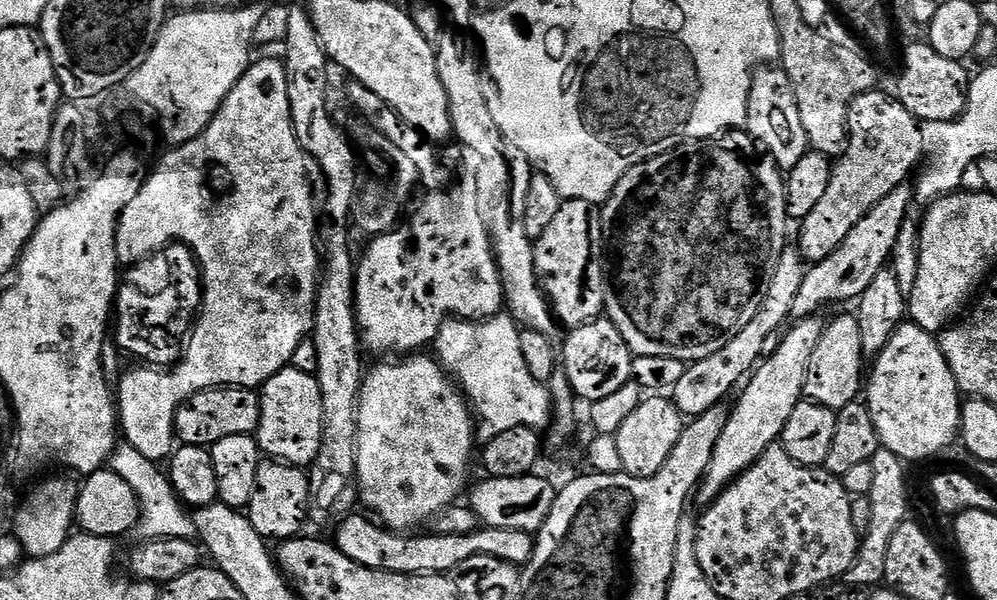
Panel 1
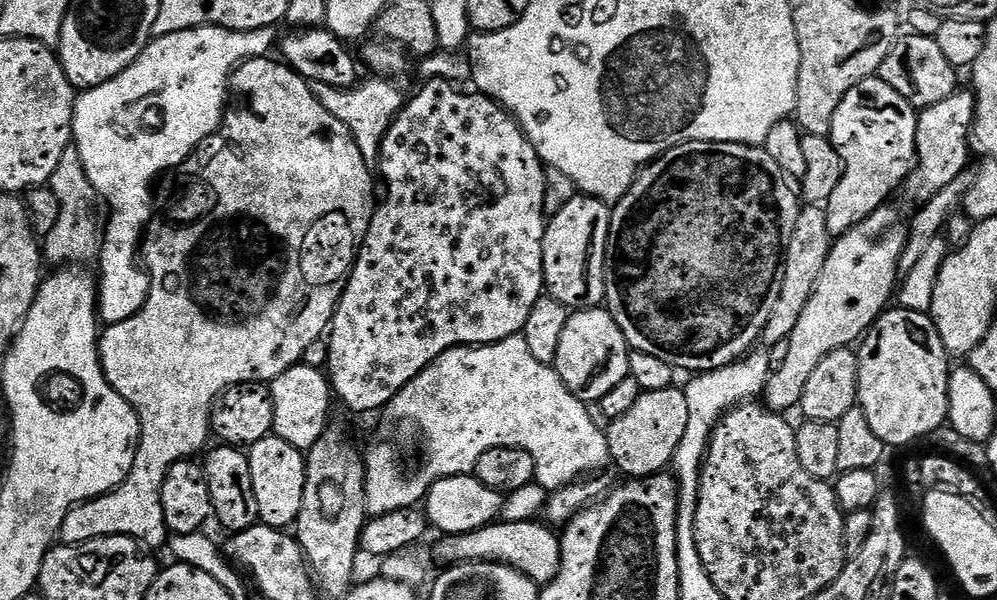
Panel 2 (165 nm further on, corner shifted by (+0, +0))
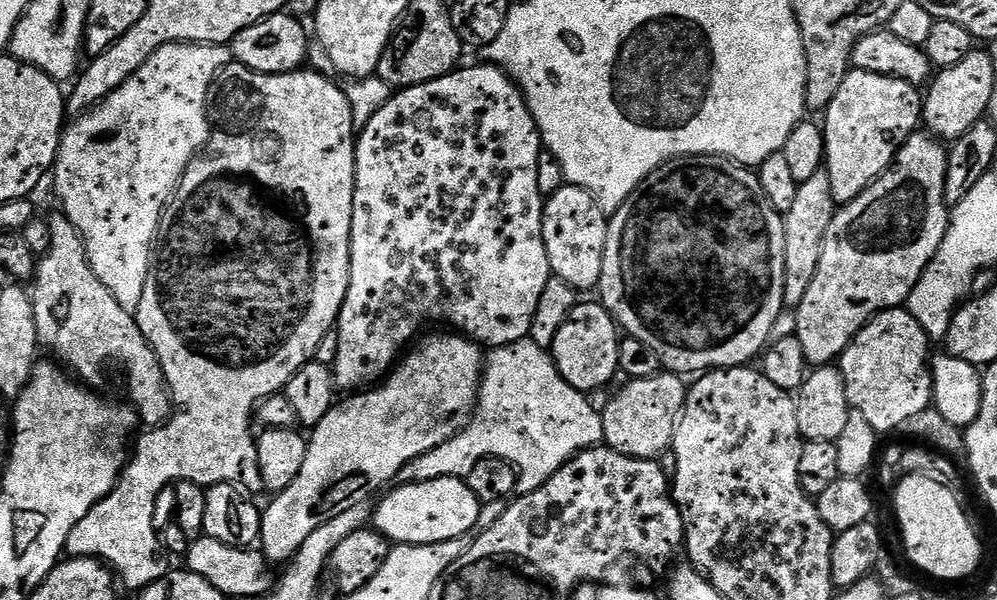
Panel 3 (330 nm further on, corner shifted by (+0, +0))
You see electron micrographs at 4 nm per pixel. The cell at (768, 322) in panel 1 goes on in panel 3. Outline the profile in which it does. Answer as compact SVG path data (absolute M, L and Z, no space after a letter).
M822 170L814 174L814 178L806 178L806 182L796 185L794 202L786 209L784 216L786 234L784 303L789 309L795 310L800 307L802 298L806 298L806 290L810 290L810 282L814 282L814 274L822 258L824 235L837 211L838 205L830 190L827 171Z

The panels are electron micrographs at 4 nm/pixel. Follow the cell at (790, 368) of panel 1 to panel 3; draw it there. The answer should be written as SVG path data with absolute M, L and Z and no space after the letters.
M914 134L906 141L898 150L896 159L886 169L878 179L873 182L868 189L862 194L858 194L858 198L854 198L851 202L843 205L837 211L836 217L830 222L830 226L824 235L824 245L822 246L822 258L818 262L818 270L814 274L814 282L810 282L810 290L806 290L806 298L802 298L800 307L795 309L796 314L796 337L798 342L802 342L802 354L808 359L809 365L812 366L828 366L833 363L846 349L852 345L852 340L862 331L862 329L872 321L873 316L877 316L880 312L885 312L891 308L899 308L907 305L908 296L914 290L914 286L918 282L918 278L922 278L922 274L926 270L926 266L934 258L934 254L938 254L938 246L942 246L942 238L948 229L948 221L950 219L950 207L944 200L944 183L947 178L947 160L948 152L945 145L939 139L933 138L931 135Z

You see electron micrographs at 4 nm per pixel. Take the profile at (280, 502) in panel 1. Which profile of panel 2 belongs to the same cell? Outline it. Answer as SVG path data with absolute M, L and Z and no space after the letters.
M273 434L251 444L247 454L250 478L254 481L254 498L258 502L259 523L281 530L291 529L302 510L302 494L306 490L308 461L305 453Z

